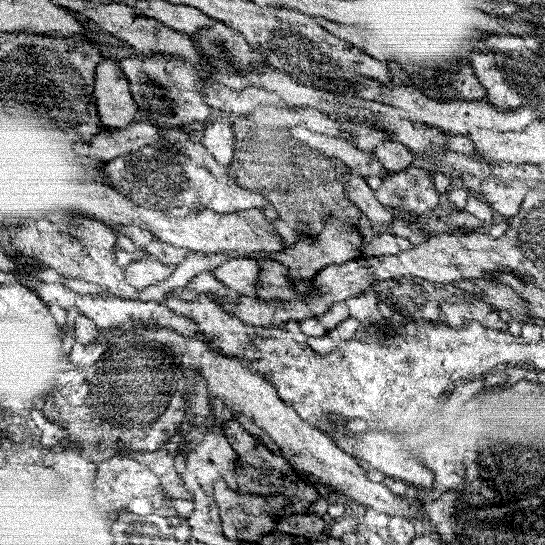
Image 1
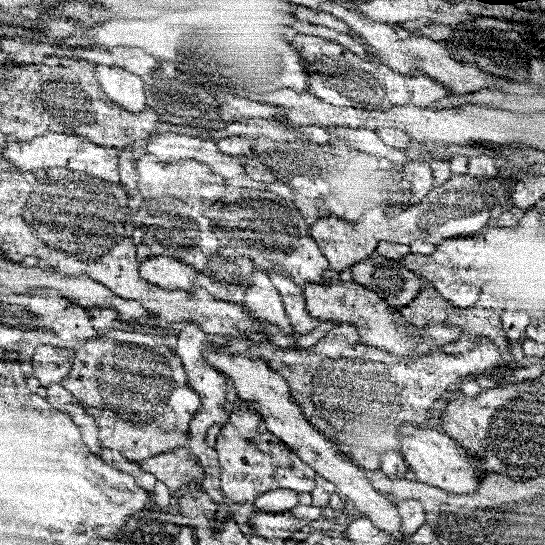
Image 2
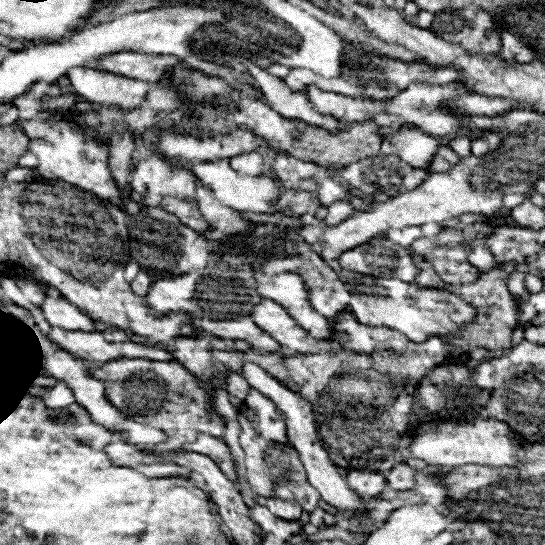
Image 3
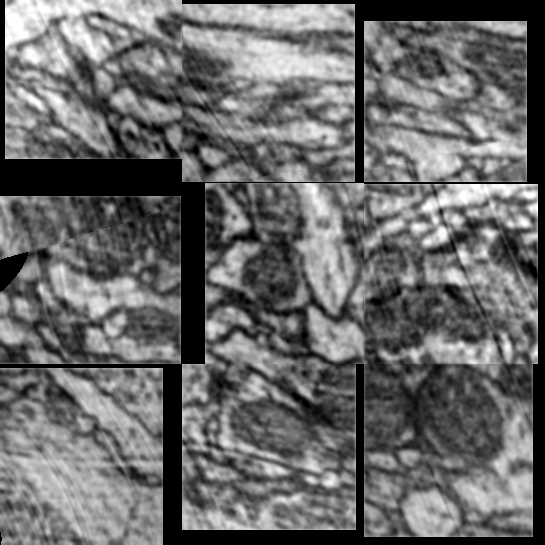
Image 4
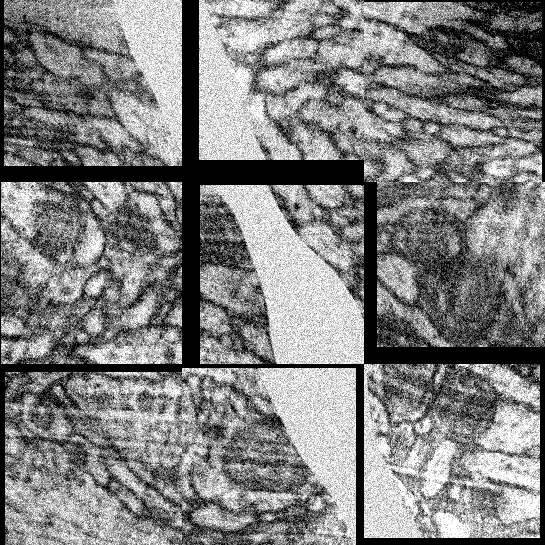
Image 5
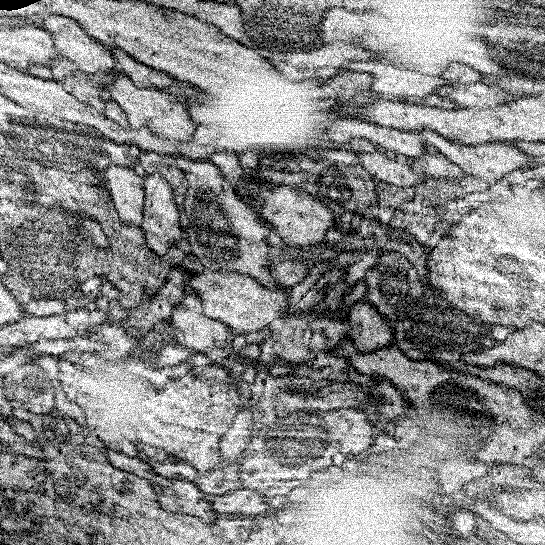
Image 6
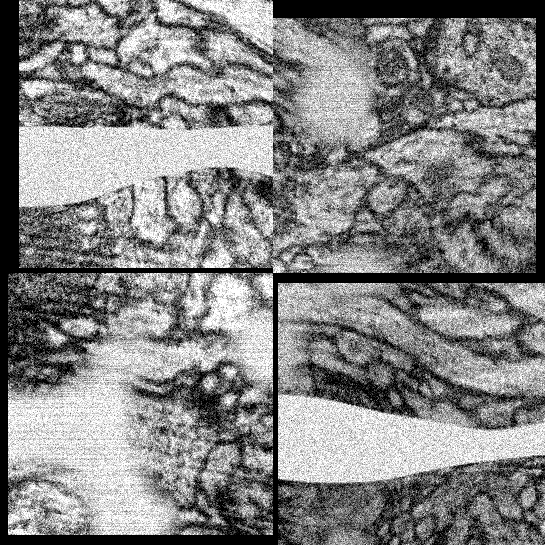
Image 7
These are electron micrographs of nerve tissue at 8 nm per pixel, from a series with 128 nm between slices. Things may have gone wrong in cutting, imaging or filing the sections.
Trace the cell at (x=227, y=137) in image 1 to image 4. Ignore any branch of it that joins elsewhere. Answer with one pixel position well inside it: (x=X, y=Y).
(x=209, y=156)

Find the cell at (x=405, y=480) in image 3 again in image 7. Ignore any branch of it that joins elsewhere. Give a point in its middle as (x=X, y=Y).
(x=388, y=196)

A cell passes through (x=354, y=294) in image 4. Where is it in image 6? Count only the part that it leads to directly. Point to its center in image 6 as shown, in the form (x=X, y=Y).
(x=370, y=332)

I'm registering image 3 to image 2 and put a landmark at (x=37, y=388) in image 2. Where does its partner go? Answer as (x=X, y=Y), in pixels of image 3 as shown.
(x=54, y=409)

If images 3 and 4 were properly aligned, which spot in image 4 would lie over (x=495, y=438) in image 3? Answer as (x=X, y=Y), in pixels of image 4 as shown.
(x=500, y=477)

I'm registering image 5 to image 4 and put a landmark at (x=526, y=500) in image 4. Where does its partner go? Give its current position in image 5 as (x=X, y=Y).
(x=500, y=458)

